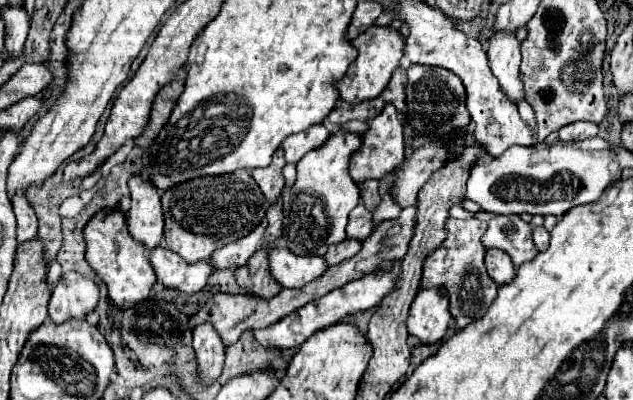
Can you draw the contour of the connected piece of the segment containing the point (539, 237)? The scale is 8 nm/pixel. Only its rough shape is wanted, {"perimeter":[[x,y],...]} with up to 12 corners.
{"perimeter":[[543,226],[533,228],[533,242],[539,252],[549,246],[549,232]]}

